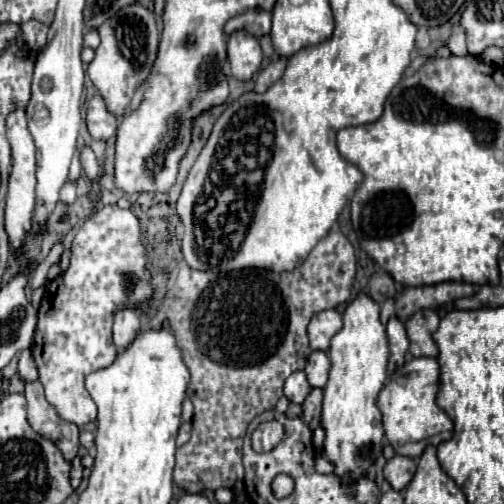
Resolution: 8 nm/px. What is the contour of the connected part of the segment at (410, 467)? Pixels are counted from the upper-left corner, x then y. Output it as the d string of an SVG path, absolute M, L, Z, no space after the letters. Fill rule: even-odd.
M394 456L384 468L384 478L394 490L404 490L416 472L416 462L406 456Z

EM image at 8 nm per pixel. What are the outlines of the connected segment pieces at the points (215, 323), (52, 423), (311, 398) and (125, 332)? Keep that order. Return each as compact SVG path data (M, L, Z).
M330 232L326 238L322 238L316 248L308 254L308 258L292 272L270 272L270 270L256 270L256 268L244 268L244 270L232 270L226 274L214 274L214 272L200 272L200 270L192 270L188 266L182 266L178 270L178 282L174 280L174 284L170 286L170 290L166 292L166 298L158 310L158 314L150 320L152 328L158 328L162 320L170 320L176 338L178 338L178 346L182 348L182 358L190 370L190 384L188 384L188 398L194 404L194 418L192 418L192 438L176 450L176 468L174 468L174 484L184 490L184 492L204 492L204 490L218 490L218 488L232 488L236 480L244 478L244 466L242 466L242 440L246 434L248 424L260 416L264 410L272 410L276 406L276 402L282 396L282 386L284 380L296 372L296 370L304 370L308 354L312 354L310 346L308 346L308 334L306 334L306 326L310 322L310 318L322 310L328 308L336 308L340 304L344 304L350 298L352 292L352 284L356 280L356 256L354 256L354 248L348 242L348 238L342 232Z
M40 380L26 382L24 394L28 400L28 422L30 426L50 442L54 442L66 460L72 460L78 450L78 426L62 420L56 408L44 398Z
M314 388L302 404L302 418L304 422L308 422L310 430L316 430L320 426L320 412L322 412L322 390Z
M124 308L114 314L112 332L114 332L114 344L118 350L124 350L134 340L138 330L140 330L140 318L132 308Z

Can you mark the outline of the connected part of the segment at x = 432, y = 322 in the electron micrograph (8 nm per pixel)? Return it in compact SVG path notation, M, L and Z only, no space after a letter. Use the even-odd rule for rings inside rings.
M418 310L414 316L406 320L406 332L412 356L428 356L428 358L438 356L438 348L430 336L438 328L438 322L440 318L434 310Z

